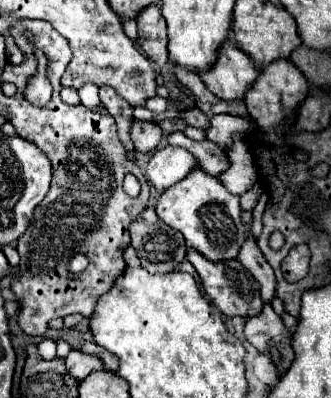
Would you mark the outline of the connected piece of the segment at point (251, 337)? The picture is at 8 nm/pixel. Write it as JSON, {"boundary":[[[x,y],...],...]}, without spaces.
{"boundary":[[[265,302],[261,314],[249,316],[245,320],[245,338],[261,352],[267,350],[269,340],[275,340],[281,344],[283,352],[283,368],[287,368],[287,362],[293,360],[293,350],[289,350],[289,330],[283,324],[281,316],[273,310],[271,302]]]}

